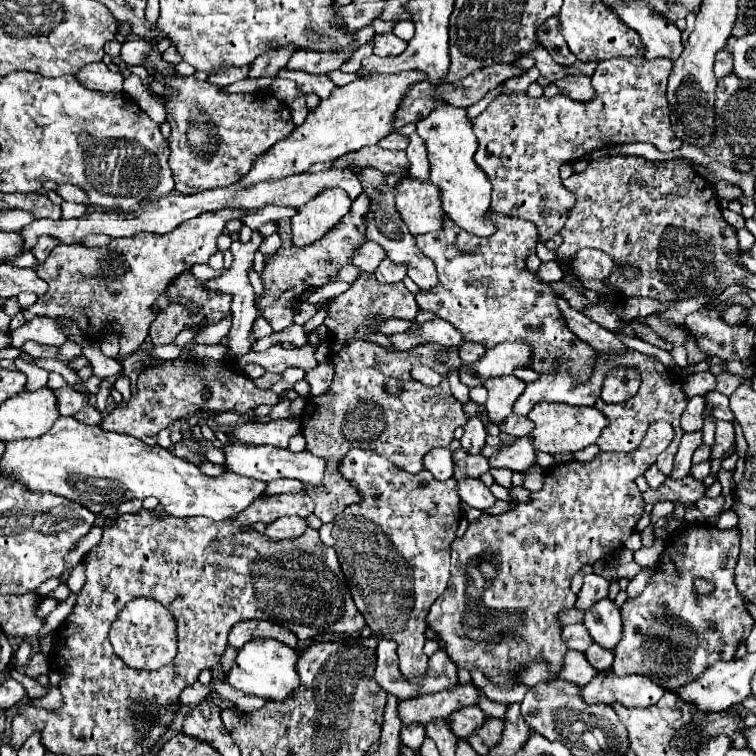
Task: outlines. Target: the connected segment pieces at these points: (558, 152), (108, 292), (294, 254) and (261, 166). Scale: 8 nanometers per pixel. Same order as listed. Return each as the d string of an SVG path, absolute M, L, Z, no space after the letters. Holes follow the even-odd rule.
M612 58L600 62L596 72L592 74L592 88L594 98L588 102L572 100L564 94L546 98L530 98L522 92L500 94L496 100L472 120L474 134L478 138L478 150L474 160L478 168L488 176L492 184L492 210L500 214L510 214L518 218L526 218L538 226L540 240L550 240L566 222L566 210L574 206L574 196L562 186L560 180L560 166L570 160L584 158L592 150L600 150L606 146L618 144L634 144L634 142L648 142L656 146L660 152L674 152L682 148L682 140L674 134L670 124L670 108L666 100L666 86L668 76L672 72L672 62L658 58L654 62L646 58ZM542 210L548 210L548 216L542 216Z
M222 208L182 222L182 226L174 228L170 234L140 232L130 238L112 240L112 244L102 248L60 244L38 270L38 276L50 284L48 292L42 294L34 306L22 310L22 314L26 320L34 316L48 316L54 320L60 316L70 318L78 322L80 330L92 341L106 332L120 332L120 356L130 356L148 336L148 328L156 318L152 304L158 294L190 266L206 264L218 250L218 238L226 224L246 214L246 208Z
M360 194L354 202L350 212L346 214L346 218L342 218L342 222L338 226L334 226L334 230L330 230L330 234L326 234L326 238L322 238L322 242L314 242L314 246L306 246L306 250L298 250L298 248L280 248L276 256L266 260L266 268L264 268L264 276L262 276L262 284L266 288L266 294L260 302L256 302L256 306L260 306L264 318L272 324L274 330L284 330L292 324L292 304L294 298L298 298L304 290L308 288L318 288L326 282L332 280L332 276L336 276L344 266L350 264L354 252L358 250L358 246L362 246L366 242L366 214L370 212L372 200L366 194Z
M398 72L398 74L374 74L366 78L356 78L354 82L340 86L334 94L318 104L316 110L308 114L308 120L294 128L294 132L278 140L266 154L254 160L252 170L238 180L240 188L254 188L264 180L282 180L292 174L308 172L308 168L316 162L332 162L348 152L356 152L366 146L378 144L384 136L388 136L390 122L394 110L398 110L406 88L414 82L424 80L418 72Z

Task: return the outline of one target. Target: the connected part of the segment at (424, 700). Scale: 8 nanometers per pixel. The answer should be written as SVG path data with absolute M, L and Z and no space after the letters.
M458 684L456 688L442 690L436 694L426 694L418 698L408 698L398 702L398 718L404 726L428 724L436 718L446 720L454 710L462 706L472 706L478 702L480 690L474 684Z

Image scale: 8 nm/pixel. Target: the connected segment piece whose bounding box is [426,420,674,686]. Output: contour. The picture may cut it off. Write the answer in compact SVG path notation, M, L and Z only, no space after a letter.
M664 420L654 422L638 450L630 454L600 452L592 462L572 460L568 464L558 464L548 472L544 488L532 494L532 502L516 504L516 508L506 514L482 512L478 520L470 522L466 534L452 542L452 578L426 618L428 628L440 636L446 644L446 652L460 668L466 668L468 672L480 670L498 686L518 686L520 672L536 660L546 662L552 678L562 672L568 648L562 638L558 614L576 604L570 580L580 566L594 564L624 546L646 506L634 480L656 462L656 456L668 448L672 436L672 424Z

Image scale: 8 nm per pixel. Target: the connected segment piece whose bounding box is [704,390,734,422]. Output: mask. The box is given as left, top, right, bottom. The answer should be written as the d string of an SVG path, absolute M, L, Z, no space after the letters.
M712 390L704 398L708 400L708 408L710 408L710 412L712 412L712 416L716 420L728 420L728 422L734 420L734 414L732 414L732 410L728 406L728 396L722 396L720 392Z

